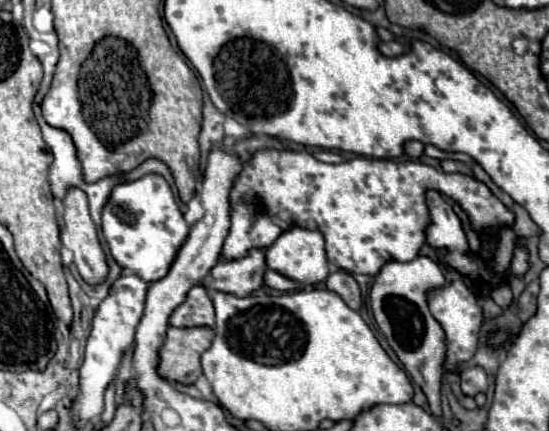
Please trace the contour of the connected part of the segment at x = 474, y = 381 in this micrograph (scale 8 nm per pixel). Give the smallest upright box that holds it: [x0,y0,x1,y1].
[460,367,488,397]

